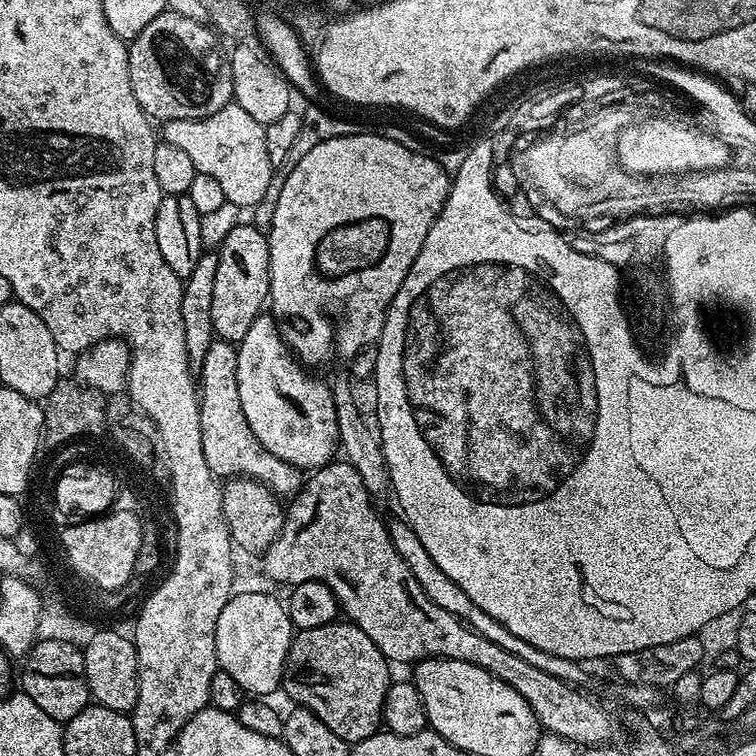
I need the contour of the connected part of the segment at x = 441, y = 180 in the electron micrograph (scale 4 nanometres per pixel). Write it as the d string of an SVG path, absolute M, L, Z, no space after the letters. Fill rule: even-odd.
M359 130L352 136L330 138L314 146L288 173L275 207L273 225L267 234L270 250L268 298L271 315L279 322L290 324L300 340L327 341L330 336L330 329L318 322L312 308L312 300L322 291L322 279L314 267L315 250L330 230L377 216L388 224L389 242L385 252L398 252L398 264L418 258L422 242L426 242L426 234L442 210L450 187L450 175L439 164L437 157L423 154L423 151L412 151L399 145L379 131Z

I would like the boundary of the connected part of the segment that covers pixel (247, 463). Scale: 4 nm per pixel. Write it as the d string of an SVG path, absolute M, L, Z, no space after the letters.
M219 338L213 339L202 366L198 369L198 395L200 397L200 425L202 426L202 454L206 454L206 466L217 478L243 478L257 480L280 498L291 498L302 487L301 469L282 462L270 454L254 438L246 414L242 414L242 402L238 402L238 354L237 345Z

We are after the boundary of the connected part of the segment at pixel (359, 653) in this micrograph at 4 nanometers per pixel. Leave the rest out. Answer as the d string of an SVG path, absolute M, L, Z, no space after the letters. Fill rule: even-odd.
M351 622L340 623L302 628L293 635L284 663L282 692L293 700L293 705L310 710L310 714L322 718L331 732L338 734L338 738L351 746L381 731L384 699L390 683L390 661L384 657L382 650L378 650L378 646L374 646L374 642L370 642L370 638L358 625Z

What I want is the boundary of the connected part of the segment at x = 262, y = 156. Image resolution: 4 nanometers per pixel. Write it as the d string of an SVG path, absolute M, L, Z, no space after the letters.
M235 102L201 120L169 120L163 125L163 143L178 146L194 162L197 172L210 174L222 186L229 205L252 210L262 202L274 173L274 165L266 155L264 125L254 122L242 106Z

